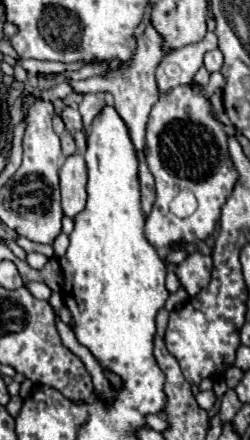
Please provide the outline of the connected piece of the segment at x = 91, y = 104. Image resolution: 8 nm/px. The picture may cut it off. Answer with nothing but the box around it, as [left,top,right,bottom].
[80,94,106,132]

